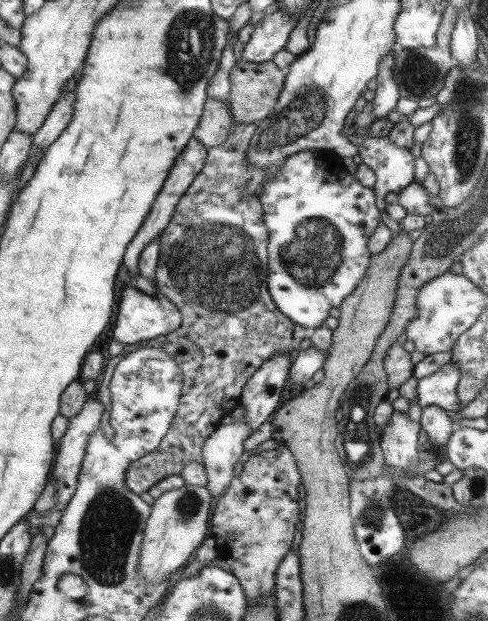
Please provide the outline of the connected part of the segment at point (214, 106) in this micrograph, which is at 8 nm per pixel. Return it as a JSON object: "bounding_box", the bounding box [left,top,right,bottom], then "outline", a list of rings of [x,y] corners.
{"bounding_box":[194,98,233,149],"outline":[[[209,98],[209,101],[205,103],[204,117],[194,132],[194,137],[205,144],[207,149],[220,146],[226,141],[233,122],[228,101],[222,102],[216,98]]]}

